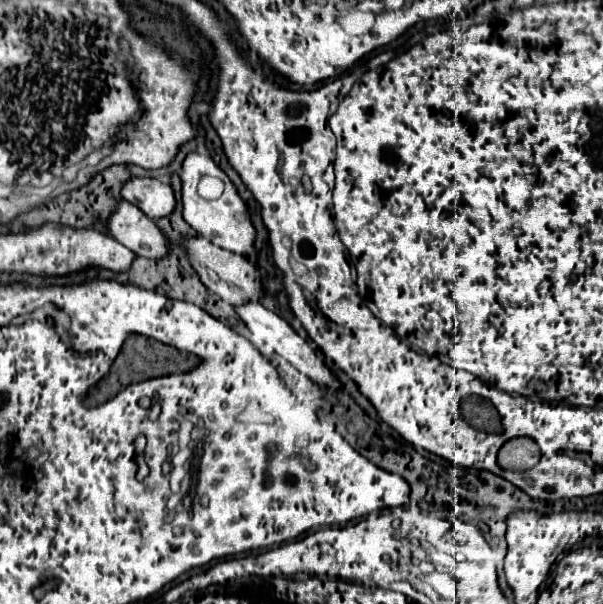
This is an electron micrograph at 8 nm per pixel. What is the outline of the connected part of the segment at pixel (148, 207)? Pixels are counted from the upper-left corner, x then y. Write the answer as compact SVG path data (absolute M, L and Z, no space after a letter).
M130 178L122 186L122 198L130 204L138 206L146 216L152 220L168 216L174 210L174 192L168 184L156 180L156 178Z

